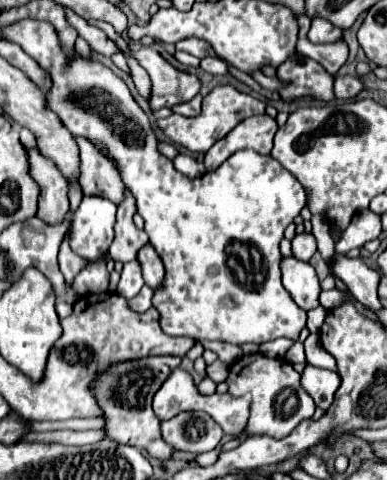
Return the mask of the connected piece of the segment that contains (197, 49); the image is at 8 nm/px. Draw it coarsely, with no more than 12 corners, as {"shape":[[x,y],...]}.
{"shape":[[183,39],[175,43],[177,51],[199,59],[217,57],[211,45],[201,39]]}

